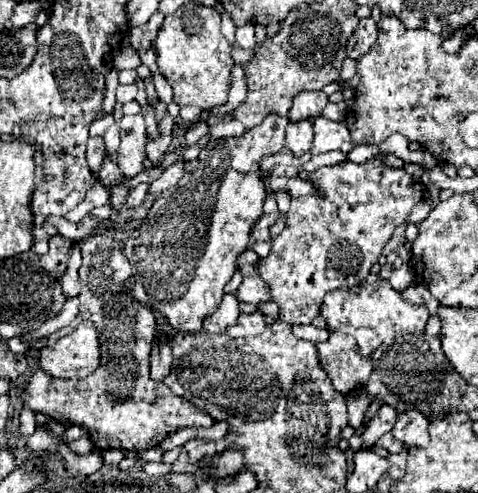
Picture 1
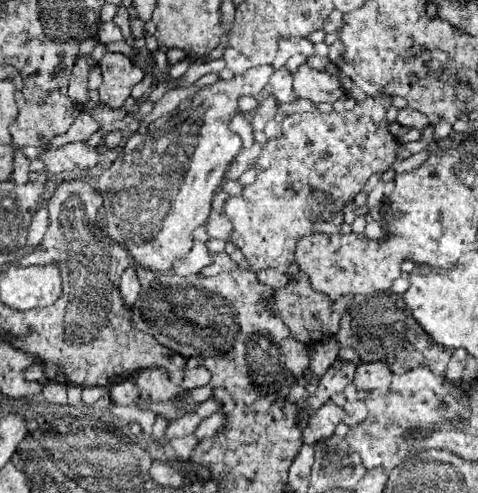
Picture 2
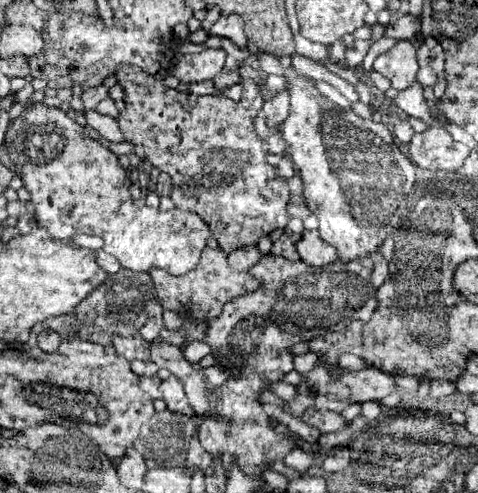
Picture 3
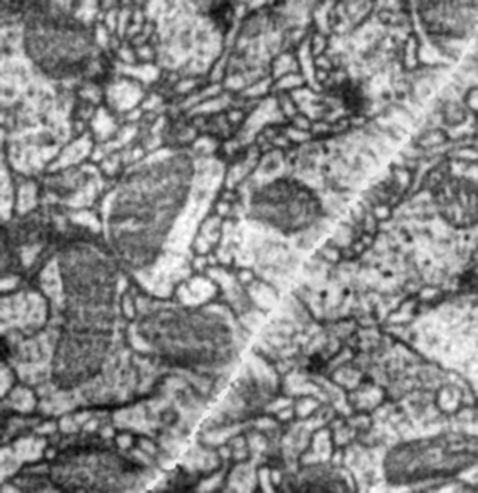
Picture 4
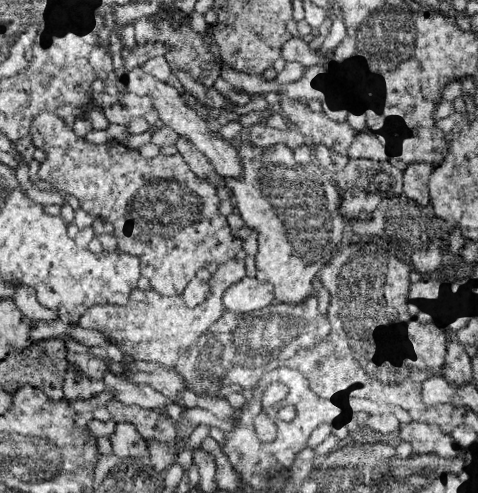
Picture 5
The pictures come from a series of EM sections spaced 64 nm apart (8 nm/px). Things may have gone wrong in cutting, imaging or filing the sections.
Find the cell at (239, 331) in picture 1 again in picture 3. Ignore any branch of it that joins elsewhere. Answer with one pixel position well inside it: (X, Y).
(284, 247)

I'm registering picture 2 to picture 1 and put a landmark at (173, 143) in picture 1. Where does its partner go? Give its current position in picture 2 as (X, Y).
(156, 80)

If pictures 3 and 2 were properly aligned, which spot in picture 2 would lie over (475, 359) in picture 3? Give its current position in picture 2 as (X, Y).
(29, 365)

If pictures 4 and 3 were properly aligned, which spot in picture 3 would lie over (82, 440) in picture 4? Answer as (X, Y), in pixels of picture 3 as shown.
(421, 406)

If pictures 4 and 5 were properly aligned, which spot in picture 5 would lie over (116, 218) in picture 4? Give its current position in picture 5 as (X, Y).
(331, 214)

